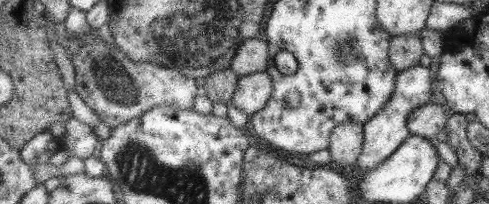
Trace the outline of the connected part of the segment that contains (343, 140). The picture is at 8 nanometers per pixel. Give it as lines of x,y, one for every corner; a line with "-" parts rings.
357,122
342,123
330,136
329,152
334,162
349,167
357,164
365,141
365,125

